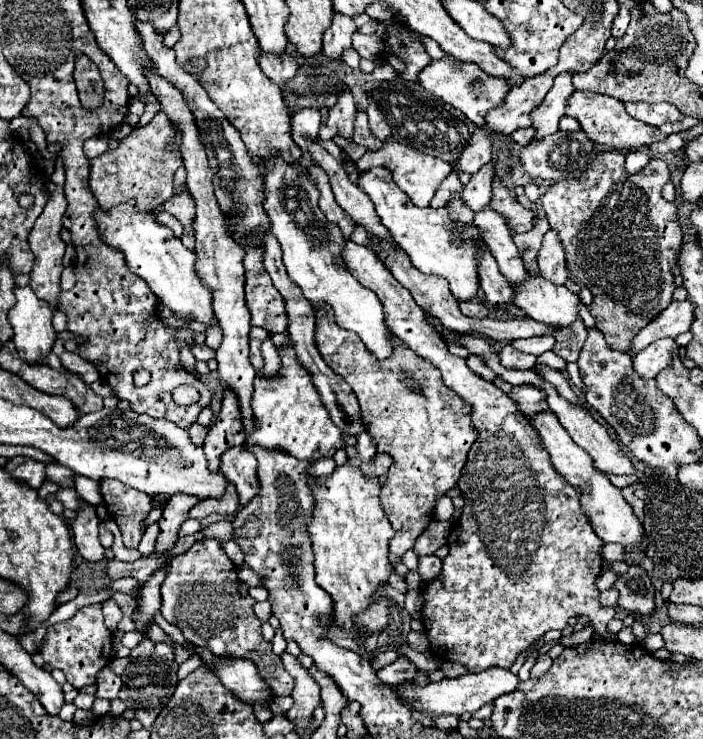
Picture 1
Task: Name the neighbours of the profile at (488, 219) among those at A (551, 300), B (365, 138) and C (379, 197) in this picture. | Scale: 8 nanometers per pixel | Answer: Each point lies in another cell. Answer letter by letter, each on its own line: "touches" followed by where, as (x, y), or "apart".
A: touches (524, 279)
B: apart
C: touches (478, 231)

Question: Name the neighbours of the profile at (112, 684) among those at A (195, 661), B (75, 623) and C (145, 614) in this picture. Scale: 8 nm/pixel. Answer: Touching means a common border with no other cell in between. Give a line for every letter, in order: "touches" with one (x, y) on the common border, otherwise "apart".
A: apart
B: touches (98, 672)
C: apart

